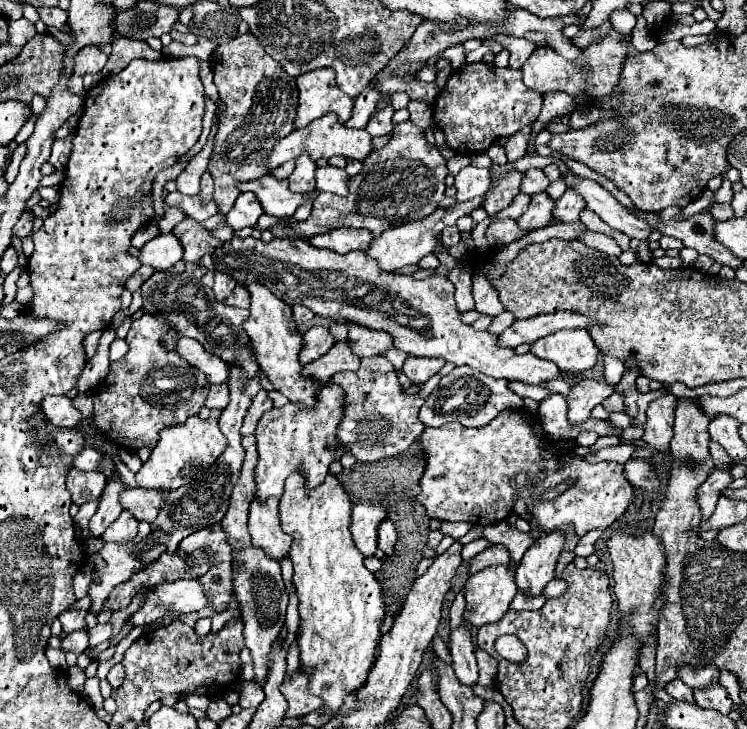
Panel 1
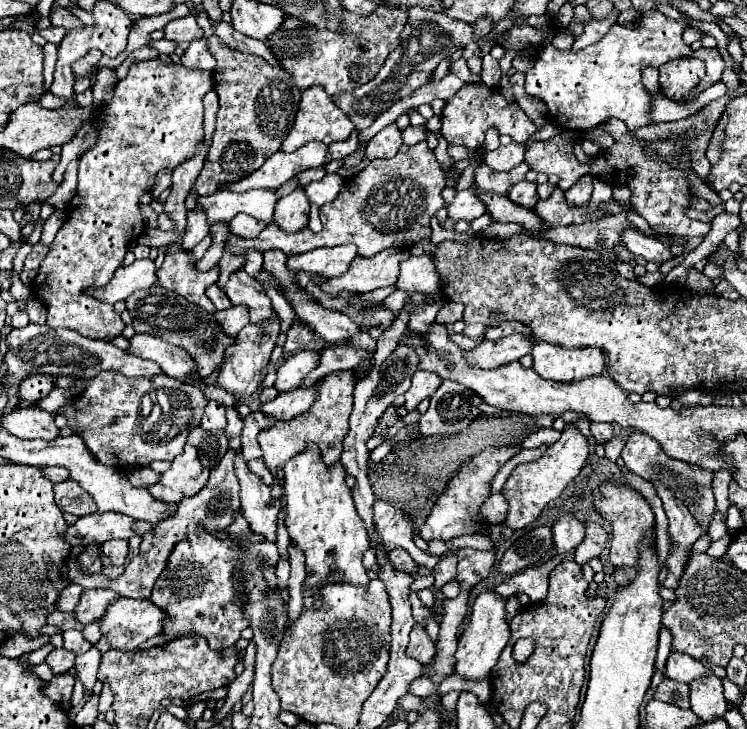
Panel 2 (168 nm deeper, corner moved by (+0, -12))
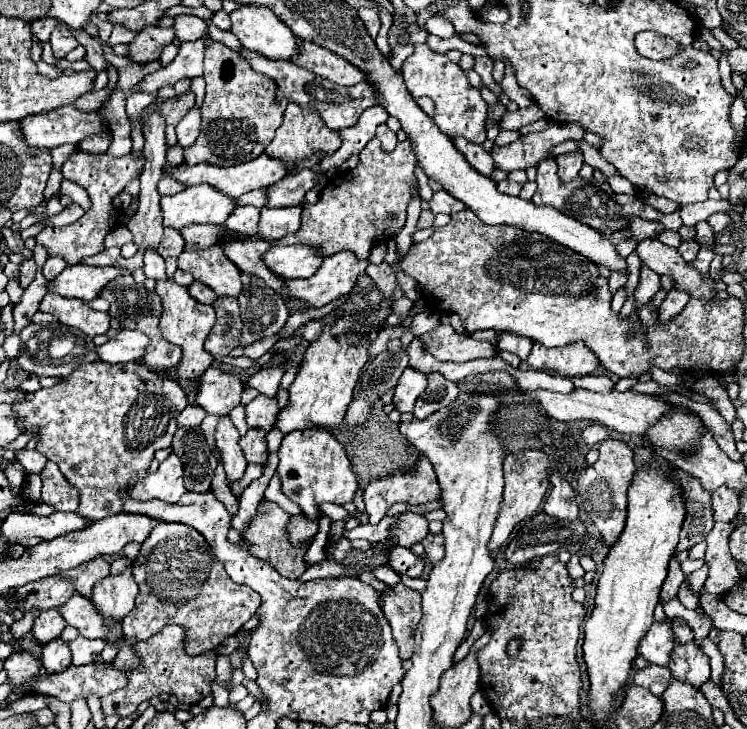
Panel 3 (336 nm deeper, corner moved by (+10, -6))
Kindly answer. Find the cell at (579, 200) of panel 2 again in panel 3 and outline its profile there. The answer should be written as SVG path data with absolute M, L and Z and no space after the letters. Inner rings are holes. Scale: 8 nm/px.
M570 152L570 154L560 154L556 156L558 162L558 176L562 178L562 182L572 182L574 178L578 178L578 172L584 164L582 160L582 152Z

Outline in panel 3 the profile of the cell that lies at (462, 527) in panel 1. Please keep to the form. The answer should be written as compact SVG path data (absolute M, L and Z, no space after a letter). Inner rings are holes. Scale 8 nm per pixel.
M424 456L414 470L410 472L396 472L394 476L388 476L384 480L378 480L378 482L372 482L364 488L364 502L366 502L366 514L370 518L370 524L378 524L388 508L392 504L426 504L426 502L432 502L432 500L438 500L440 496L440 486L438 486L438 480L436 480L436 474L434 474L434 468L430 466L430 460Z

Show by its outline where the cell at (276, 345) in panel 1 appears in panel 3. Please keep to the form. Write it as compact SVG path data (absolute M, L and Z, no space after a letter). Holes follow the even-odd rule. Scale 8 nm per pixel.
M220 248L204 252L182 252L178 268L190 272L198 282L212 288L218 296L238 296L242 292L240 270L230 262Z

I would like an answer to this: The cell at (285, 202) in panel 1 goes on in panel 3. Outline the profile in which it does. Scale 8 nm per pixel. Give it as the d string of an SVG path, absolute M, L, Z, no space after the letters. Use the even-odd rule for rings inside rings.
M198 184L186 190L164 196L160 200L164 226L182 228L190 224L224 224L236 206L236 200L212 186Z

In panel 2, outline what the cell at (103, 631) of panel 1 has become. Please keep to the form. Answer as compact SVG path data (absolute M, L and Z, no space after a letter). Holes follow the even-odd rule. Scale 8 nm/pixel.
M94 646L88 652L76 656L76 662L74 662L76 676L80 678L80 682L82 682L84 690L86 690L86 696L84 696L86 702L92 698L92 686L96 684L98 664L100 664L100 652Z

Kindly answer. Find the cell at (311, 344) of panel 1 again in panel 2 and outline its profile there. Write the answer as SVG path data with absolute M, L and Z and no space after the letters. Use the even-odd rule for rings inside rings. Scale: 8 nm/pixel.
M298 352L292 358L288 358L276 372L274 388L278 392L290 392L300 386L300 380L318 366L320 356L318 352Z

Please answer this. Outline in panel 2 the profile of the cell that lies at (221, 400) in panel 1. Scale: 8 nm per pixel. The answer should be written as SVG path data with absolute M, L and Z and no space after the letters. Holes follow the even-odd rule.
M210 400L208 406L206 406L206 410L204 410L200 428L204 428L204 430L214 430L214 428L224 430L226 428L226 412L224 412L224 406L222 404L216 404L214 400Z

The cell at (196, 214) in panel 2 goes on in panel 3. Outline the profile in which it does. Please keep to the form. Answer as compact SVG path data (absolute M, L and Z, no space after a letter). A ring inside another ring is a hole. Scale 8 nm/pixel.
M166 228L166 230L164 230L164 238L162 238L162 242L158 244L158 252L160 252L164 258L168 258L168 256L178 258L178 256L184 252L182 234L178 234L178 230Z

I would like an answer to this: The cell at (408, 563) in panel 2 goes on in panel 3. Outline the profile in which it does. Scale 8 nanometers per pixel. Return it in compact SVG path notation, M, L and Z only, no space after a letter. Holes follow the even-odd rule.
M396 546L388 554L388 566L394 568L398 574L418 578L418 576L422 576L422 570L424 570L424 558L412 554L410 548Z

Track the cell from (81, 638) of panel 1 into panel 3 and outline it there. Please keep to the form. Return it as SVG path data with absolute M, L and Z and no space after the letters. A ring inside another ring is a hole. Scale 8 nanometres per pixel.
M22 650L22 652L14 652L10 658L6 658L4 662L4 670L8 672L8 680L22 684L28 678L34 678L38 674L44 674L42 670L42 658Z

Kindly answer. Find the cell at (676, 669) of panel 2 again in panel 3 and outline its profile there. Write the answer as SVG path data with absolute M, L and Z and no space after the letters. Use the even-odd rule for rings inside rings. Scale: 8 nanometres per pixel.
M654 622L648 630L648 634L644 636L644 640L640 642L640 656L646 658L646 662L650 664L658 664L658 666L668 666L670 664L670 654L674 650L676 642L674 642L674 632L670 628L670 622Z

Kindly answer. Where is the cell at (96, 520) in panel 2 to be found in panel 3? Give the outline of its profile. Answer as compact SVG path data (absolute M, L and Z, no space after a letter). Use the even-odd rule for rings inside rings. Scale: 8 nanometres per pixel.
M52 512L50 516L36 516L36 514L10 514L2 522L2 534L8 540L20 538L42 538L52 540L58 536L66 536L68 532L86 528L86 518L78 512Z

